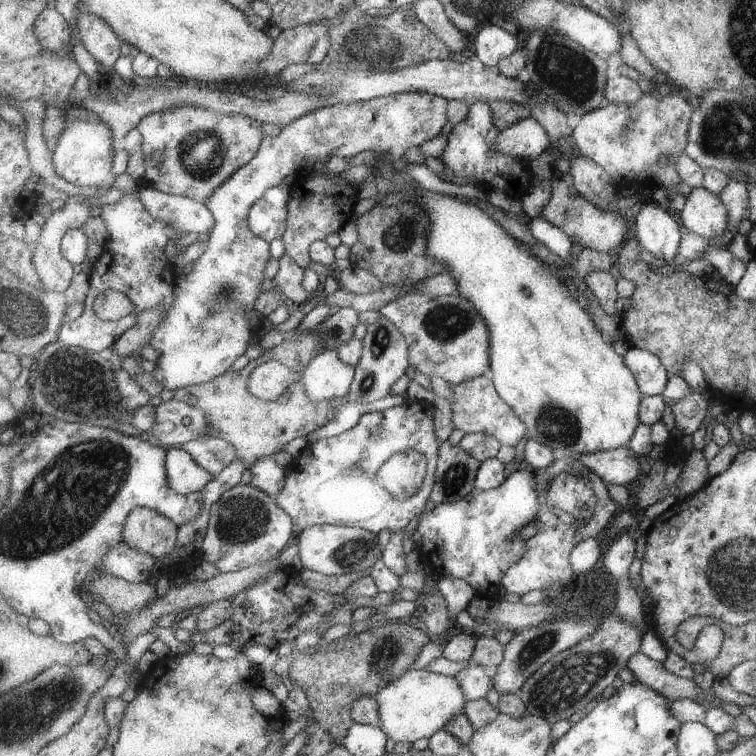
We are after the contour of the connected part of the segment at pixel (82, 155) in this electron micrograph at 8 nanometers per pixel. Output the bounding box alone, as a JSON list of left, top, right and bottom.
[53,120,115,190]

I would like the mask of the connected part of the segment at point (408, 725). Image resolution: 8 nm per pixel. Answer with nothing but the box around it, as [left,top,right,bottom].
[374,669,469,744]

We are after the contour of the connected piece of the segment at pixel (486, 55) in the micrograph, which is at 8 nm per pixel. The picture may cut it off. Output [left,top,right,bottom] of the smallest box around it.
[473,24,518,69]

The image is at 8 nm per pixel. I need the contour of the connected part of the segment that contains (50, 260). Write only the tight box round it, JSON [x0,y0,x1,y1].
[31,196,91,292]

